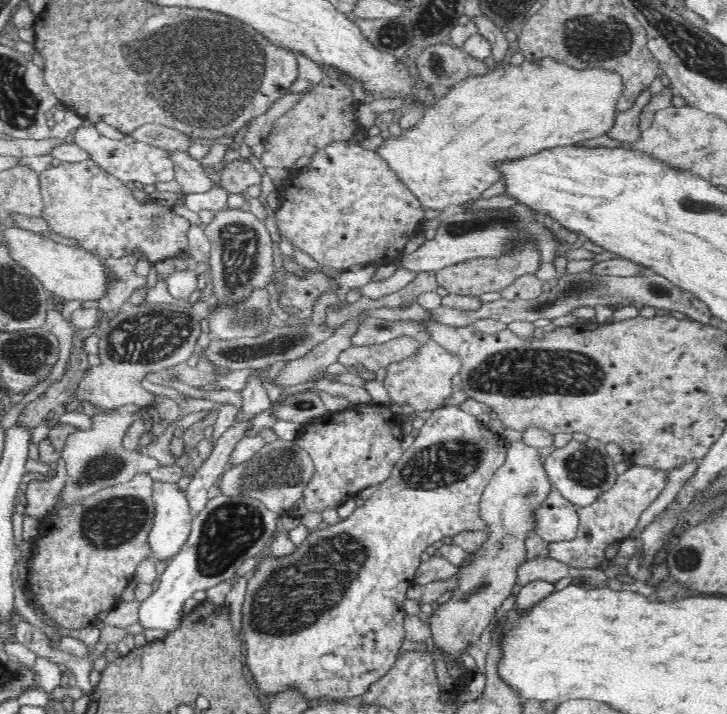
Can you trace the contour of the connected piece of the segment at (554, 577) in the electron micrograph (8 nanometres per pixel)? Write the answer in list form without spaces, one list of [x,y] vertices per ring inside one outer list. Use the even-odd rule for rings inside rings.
[[[536,554],[532,558],[520,565],[518,574],[516,574],[515,583],[522,586],[528,580],[536,580],[536,578],[544,578],[551,584],[564,577],[601,577],[601,582],[609,582],[610,578],[598,568],[575,568],[563,564],[555,558],[547,554]]]

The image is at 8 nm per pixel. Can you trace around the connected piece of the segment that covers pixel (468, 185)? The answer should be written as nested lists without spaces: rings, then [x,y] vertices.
[[[546,53],[527,55],[516,64],[510,61],[498,65],[489,62],[484,72],[470,75],[455,82],[446,92],[446,95],[437,101],[435,106],[425,111],[424,116],[417,122],[416,126],[402,132],[398,138],[389,138],[378,150],[385,157],[385,160],[400,174],[404,183],[416,193],[416,196],[418,196],[418,199],[426,209],[438,209],[443,212],[449,208],[458,207],[459,204],[470,200],[469,198],[477,197],[491,184],[498,181],[498,175],[490,169],[490,166],[487,166],[487,159],[502,158],[503,156],[514,158],[515,155],[528,154],[528,152],[534,152],[543,146],[562,146],[564,143],[582,142],[610,132],[614,128],[616,114],[619,113],[619,105],[624,92],[626,92],[626,83],[624,83],[622,73],[616,69],[598,64],[570,65],[570,63],[562,61],[562,59]]]

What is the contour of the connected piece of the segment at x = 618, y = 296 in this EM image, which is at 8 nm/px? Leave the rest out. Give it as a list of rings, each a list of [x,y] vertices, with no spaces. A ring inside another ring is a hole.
[[[576,272],[576,274],[565,275],[552,286],[549,292],[543,292],[540,296],[530,300],[520,300],[520,298],[504,300],[501,298],[493,302],[483,303],[476,312],[456,312],[456,310],[442,308],[442,306],[428,311],[436,316],[436,320],[446,322],[446,324],[475,324],[477,316],[492,316],[496,320],[504,321],[505,324],[512,318],[533,323],[540,318],[553,320],[569,315],[568,310],[574,310],[578,306],[594,308],[596,305],[607,305],[613,307],[633,301],[637,302],[638,305],[649,304],[654,309],[682,312],[700,323],[708,324],[710,320],[709,310],[703,302],[694,298],[692,294],[672,285],[668,280],[650,272],[622,277],[592,276],[588,275],[587,272]]]

